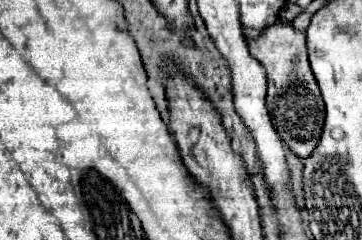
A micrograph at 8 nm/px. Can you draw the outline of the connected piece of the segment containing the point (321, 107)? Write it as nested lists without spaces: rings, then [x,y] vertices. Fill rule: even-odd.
[[[273,24],[259,38],[249,40],[249,50],[251,50],[251,56],[255,60],[259,60],[259,64],[267,72],[267,110],[269,110],[273,128],[277,130],[277,134],[283,140],[283,144],[297,158],[305,160],[307,156],[311,156],[311,150],[317,148],[319,136],[321,136],[323,124],[325,124],[325,104],[321,100],[321,94],[319,94],[319,86],[315,82],[315,76],[313,76],[313,72],[309,68],[309,60],[307,60],[307,38],[305,38],[305,34],[303,32],[297,32],[293,26]]]

